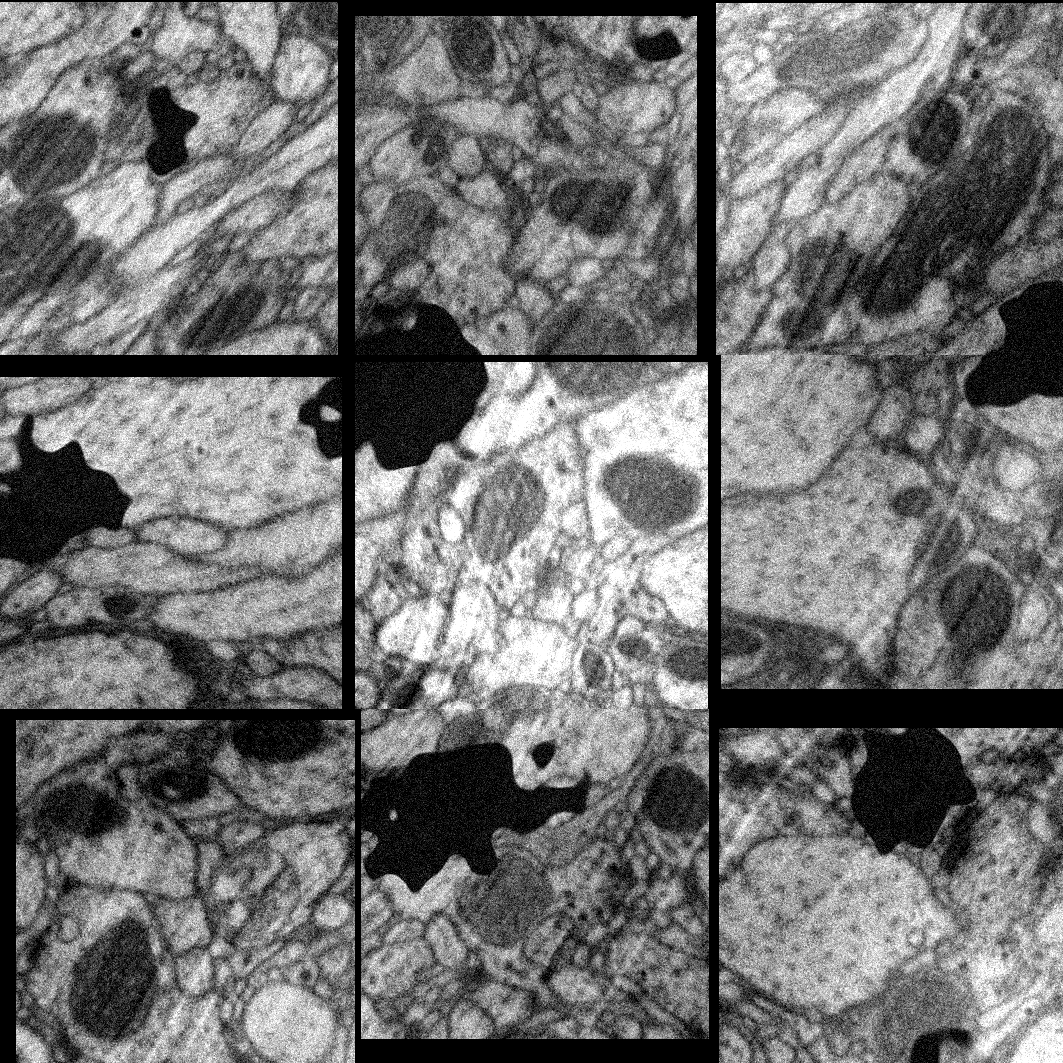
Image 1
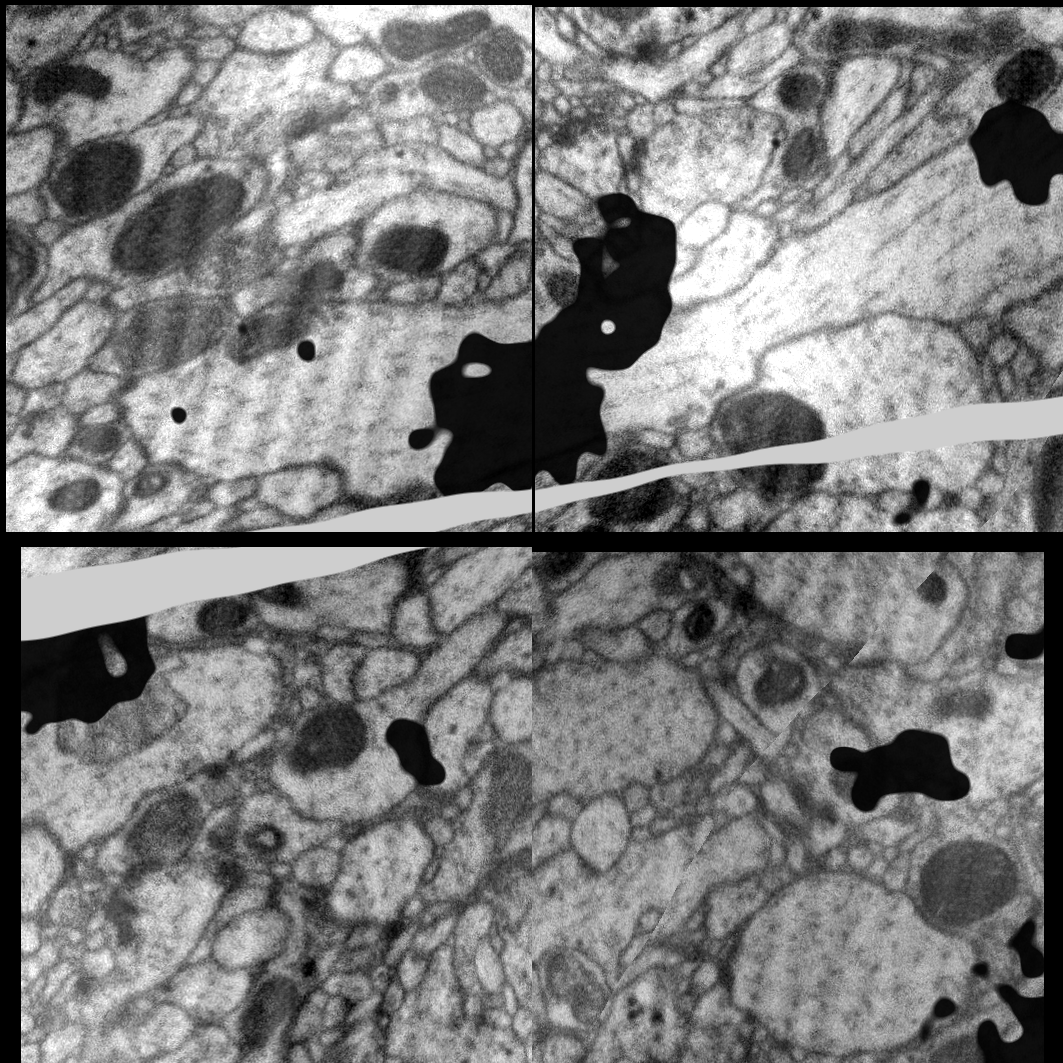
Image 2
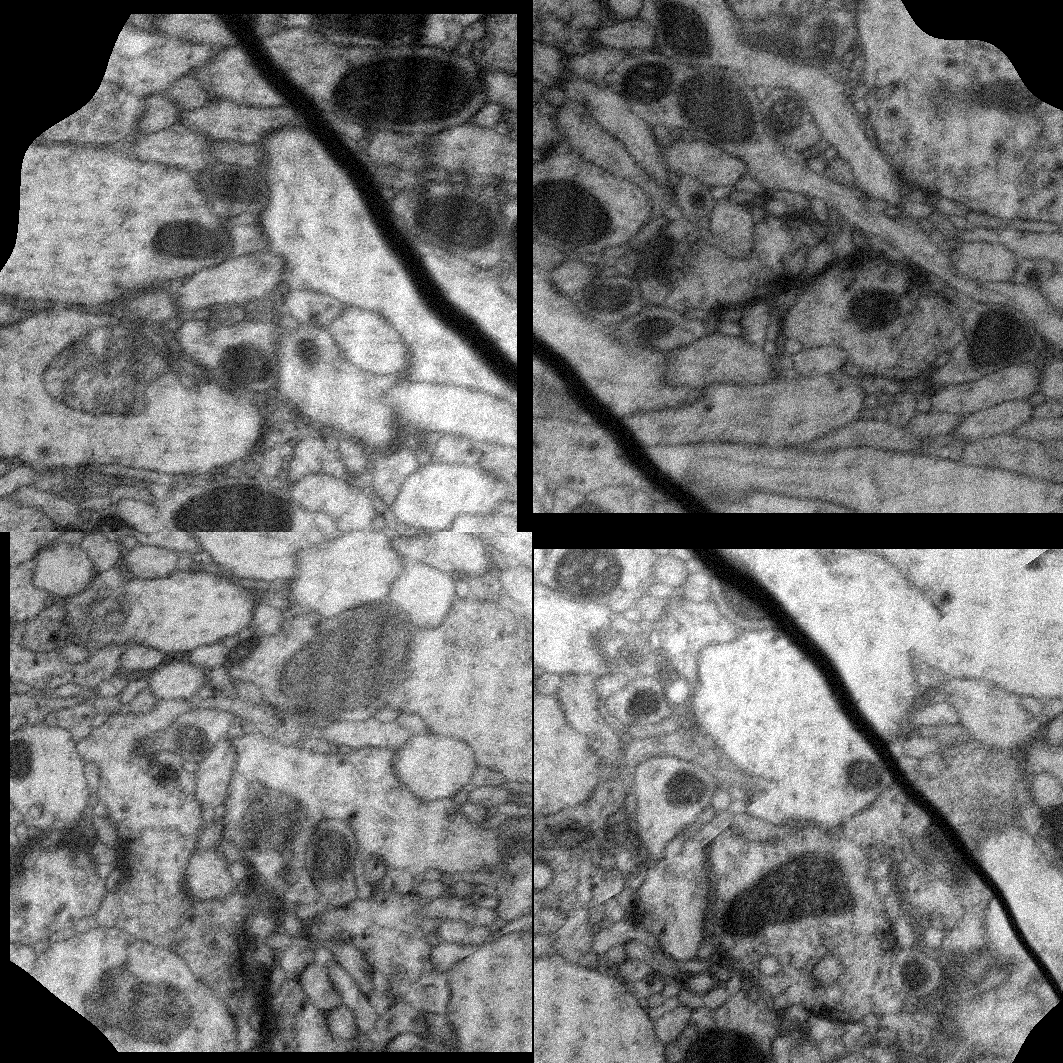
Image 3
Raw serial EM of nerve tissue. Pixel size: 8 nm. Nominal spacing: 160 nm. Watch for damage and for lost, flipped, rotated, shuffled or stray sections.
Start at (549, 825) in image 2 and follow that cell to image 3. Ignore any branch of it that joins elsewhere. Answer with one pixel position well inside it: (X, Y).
(355, 735)

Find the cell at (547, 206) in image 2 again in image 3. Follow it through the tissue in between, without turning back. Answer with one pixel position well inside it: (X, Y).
(728, 226)

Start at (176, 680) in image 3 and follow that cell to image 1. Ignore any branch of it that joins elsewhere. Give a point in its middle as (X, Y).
(332, 912)

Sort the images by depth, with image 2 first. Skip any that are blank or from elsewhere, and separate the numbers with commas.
2, 3, 1

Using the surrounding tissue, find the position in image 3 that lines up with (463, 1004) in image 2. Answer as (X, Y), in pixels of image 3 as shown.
(181, 758)

